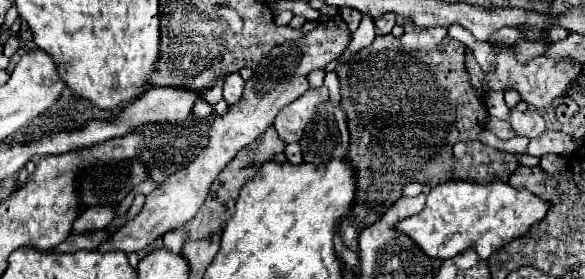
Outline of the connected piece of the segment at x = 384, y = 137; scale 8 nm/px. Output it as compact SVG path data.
M392 34L376 36L374 42L362 48L348 64L336 66L336 74L342 94L340 108L346 114L350 130L348 158L356 176L352 218L342 220L340 236L346 248L358 252L360 232L376 222L378 212L386 212L402 196L406 184L420 182L436 186L450 180L452 146L460 140L478 140L478 134L486 128L486 104L482 98L478 100L468 84L468 74L464 70L464 44L452 36L444 36L444 40L428 52L406 52Z

